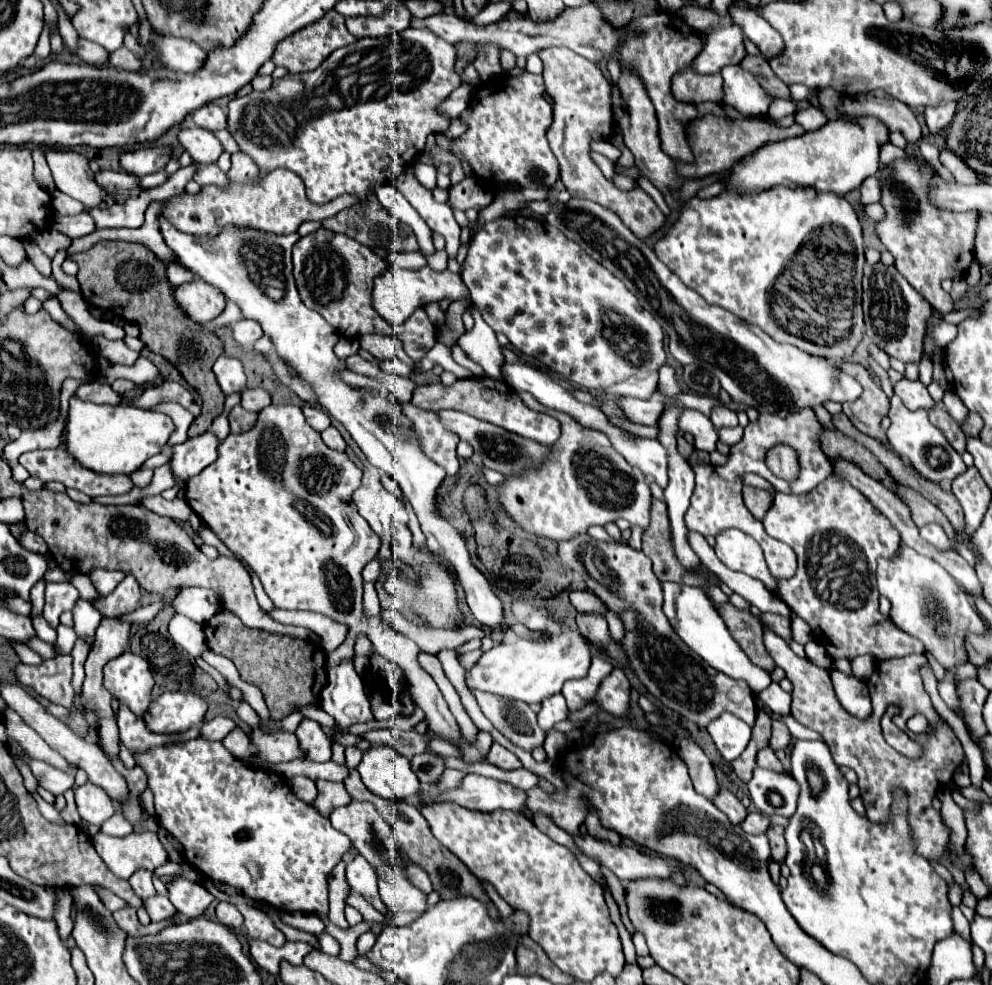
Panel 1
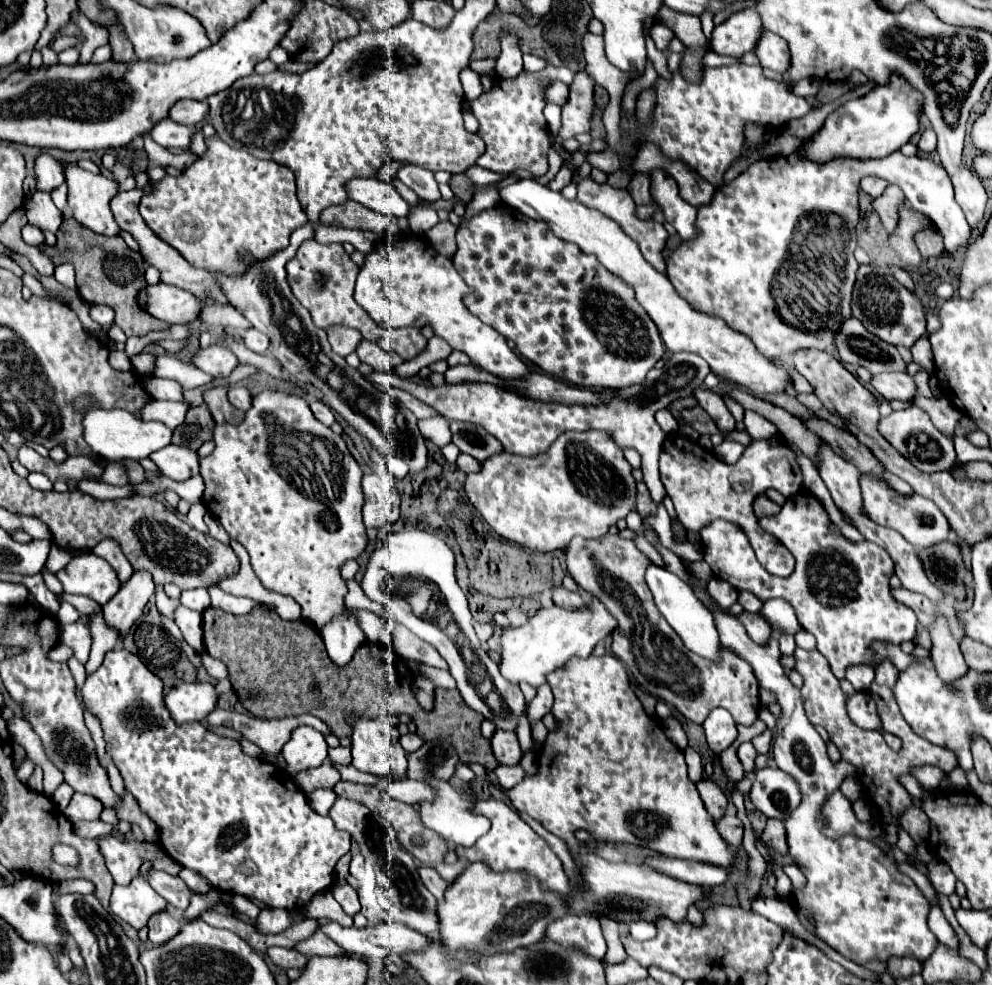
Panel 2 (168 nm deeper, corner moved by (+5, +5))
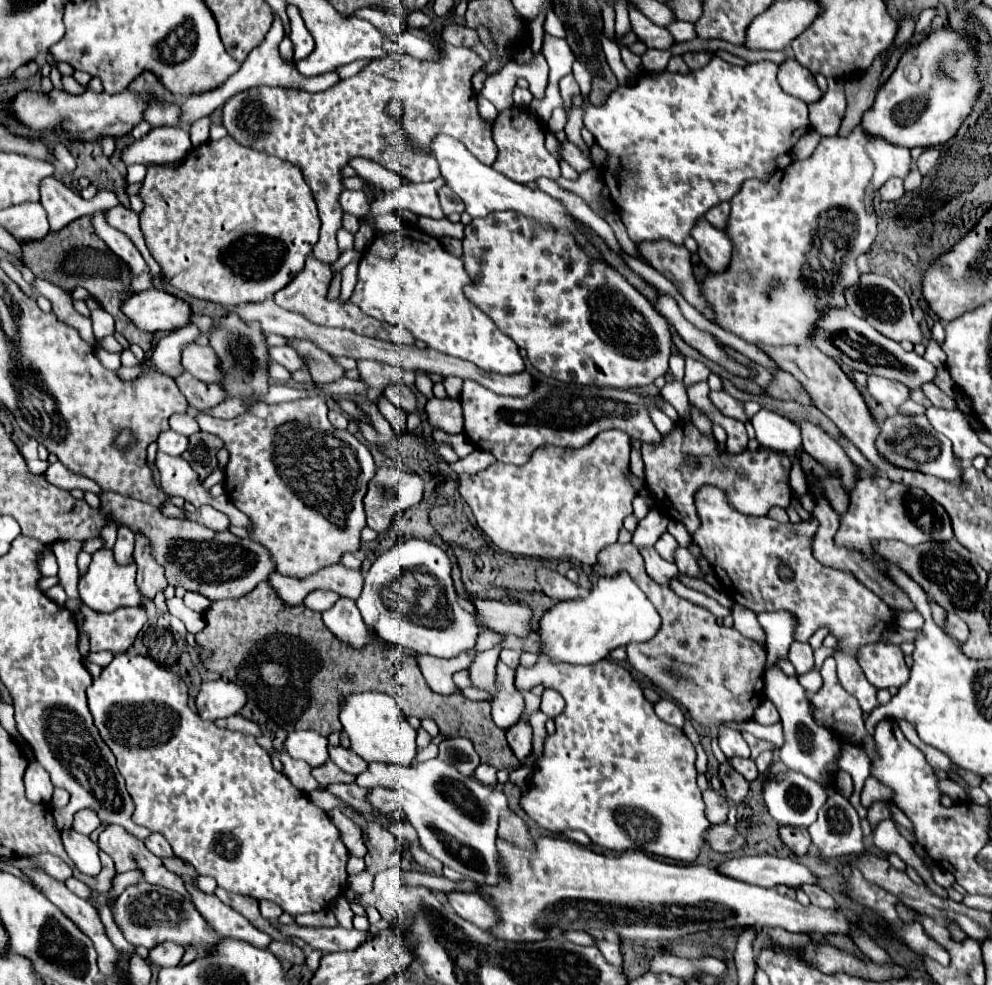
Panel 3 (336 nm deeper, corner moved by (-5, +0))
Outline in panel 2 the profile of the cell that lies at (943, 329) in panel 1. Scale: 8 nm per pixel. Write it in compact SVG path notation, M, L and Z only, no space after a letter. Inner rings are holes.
M922 335L914 345L912 345L912 357L916 363L924 365L928 371L934 369L934 361L932 361L932 347L926 335Z

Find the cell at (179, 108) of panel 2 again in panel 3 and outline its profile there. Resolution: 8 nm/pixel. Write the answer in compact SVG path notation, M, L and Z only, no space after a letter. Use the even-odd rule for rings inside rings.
M158 100L150 102L150 108L144 112L144 120L152 126L180 126L182 108L178 104L164 104Z

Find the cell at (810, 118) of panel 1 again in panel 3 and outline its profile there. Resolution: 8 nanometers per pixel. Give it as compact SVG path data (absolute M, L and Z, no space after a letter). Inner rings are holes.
M714 56L704 68L700 70L694 70L690 74L672 74L672 72L662 72L660 76L652 78L650 74L640 74L634 84L628 84L628 86L620 86L616 88L610 98L606 100L604 106L588 106L586 108L586 116L584 116L584 126L594 134L596 142L610 154L610 160L608 160L608 166L606 166L606 172L602 174L604 176L604 182L606 186L610 188L610 196L612 200L624 210L622 214L622 222L624 226L628 228L628 234L634 242L642 242L642 240L656 240L656 238L668 238L672 240L674 244L682 244L684 238L690 234L690 228L692 224L704 216L704 212L710 208L710 206L716 206L720 202L728 202L734 194L740 192L744 180L748 178L766 178L770 176L770 172L776 170L776 166L772 164L772 156L778 156L778 154L784 154L788 150L792 150L792 146L798 142L800 136L804 136L808 130L810 130L810 120L808 120L808 106L802 104L802 100L786 94L778 80L776 80L776 70L778 70L778 64L770 62L770 60L762 60L762 62L754 62L754 64L748 64L748 66L734 66L734 64L728 64L724 62L722 58Z

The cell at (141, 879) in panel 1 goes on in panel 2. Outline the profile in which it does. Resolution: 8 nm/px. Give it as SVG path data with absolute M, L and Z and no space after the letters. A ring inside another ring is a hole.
M134 877L130 885L114 885L110 897L110 909L116 917L132 925L136 931L148 925L148 919L168 909L168 901L160 897L144 877Z

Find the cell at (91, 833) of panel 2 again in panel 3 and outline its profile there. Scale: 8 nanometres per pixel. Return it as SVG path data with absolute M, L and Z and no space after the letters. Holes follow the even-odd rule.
M112 824L104 832L100 832L98 848L112 856L118 872L126 872L126 870L138 868L138 870L142 870L146 882L170 888L170 890L178 892L180 896L192 900L190 892L186 890L186 886L182 882L182 878L178 874L174 874L174 872L168 872L162 866L162 860L158 856L154 856L144 846L142 840L138 840L132 834L128 834L122 826L114 826Z

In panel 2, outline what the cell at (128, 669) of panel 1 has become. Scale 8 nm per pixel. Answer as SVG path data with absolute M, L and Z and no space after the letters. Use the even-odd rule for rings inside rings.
M112 649L108 651L108 655L104 657L104 663L92 673L88 675L84 687L80 689L80 695L82 695L82 701L86 705L86 709L100 721L102 725L102 731L104 731L104 741L106 741L106 753L112 757L114 765L118 767L122 779L124 779L124 785L126 785L126 791L134 795L134 799L138 801L140 809L156 823L158 831L160 831L160 843L166 851L168 857L172 857L174 861L178 861L182 867L188 867L192 871L196 871L198 875L202 875L204 879L208 879L208 883L214 887L214 889L220 889L220 891L230 891L230 893L236 893L236 895L244 895L244 897L254 897L254 899L260 899L264 901L268 907L284 907L284 909L298 909L298 907L306 907L308 901L324 891L324 889L330 889L330 885L334 883L334 867L338 863L338 859L350 851L350 835L346 831L340 831L330 817L322 817L318 815L310 805L308 805L308 799L306 795L296 787L294 779L280 767L268 763L268 761L262 761L262 759L256 759L256 757L250 757L242 751L242 745L240 741L234 741L234 739L226 739L222 735L216 735L212 731L206 729L204 723L188 723L188 725L176 725L172 719L170 719L170 713L168 709L164 707L164 693L162 693L162 679L156 677L152 671L148 671L148 667L130 651L126 649Z

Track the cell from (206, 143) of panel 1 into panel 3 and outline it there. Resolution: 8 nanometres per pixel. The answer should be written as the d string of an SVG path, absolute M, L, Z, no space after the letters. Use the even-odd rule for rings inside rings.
M180 126L152 128L142 140L124 148L122 160L130 164L164 164L182 160L190 152L190 136Z

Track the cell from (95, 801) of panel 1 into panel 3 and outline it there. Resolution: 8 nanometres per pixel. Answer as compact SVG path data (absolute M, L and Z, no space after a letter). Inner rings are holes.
M84 808L84 810L80 810L80 812L74 814L72 828L76 832L80 832L80 834L90 836L98 826L100 826L100 818L98 818L98 814L92 808Z

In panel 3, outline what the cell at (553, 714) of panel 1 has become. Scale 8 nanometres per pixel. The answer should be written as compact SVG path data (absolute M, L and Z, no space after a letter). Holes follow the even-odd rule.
M544 690L542 694L542 708L548 718L556 718L564 710L564 698L556 690Z

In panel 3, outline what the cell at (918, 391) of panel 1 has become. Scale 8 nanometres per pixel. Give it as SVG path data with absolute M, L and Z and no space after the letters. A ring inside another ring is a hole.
M868 376L868 392L880 404L890 404L894 408L902 406L910 398L910 390L902 382L888 380L882 376Z

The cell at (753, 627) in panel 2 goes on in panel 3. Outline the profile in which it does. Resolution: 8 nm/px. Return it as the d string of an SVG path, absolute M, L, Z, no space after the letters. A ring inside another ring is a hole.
M632 542L602 550L598 562L592 566L592 574L596 576L616 576L620 572L628 572L630 578L634 578L662 618L660 630L652 640L626 646L630 666L642 672L656 688L678 700L678 704L688 710L690 718L704 728L714 730L722 722L752 720L764 698L764 646L742 636L736 628L718 626L716 618L706 608L676 596L670 588L654 584L644 570L642 554Z

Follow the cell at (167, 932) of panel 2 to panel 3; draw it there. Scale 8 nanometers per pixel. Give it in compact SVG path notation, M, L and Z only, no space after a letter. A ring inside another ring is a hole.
M160 942L150 950L150 960L158 966L178 966L184 956L180 944L174 942Z

